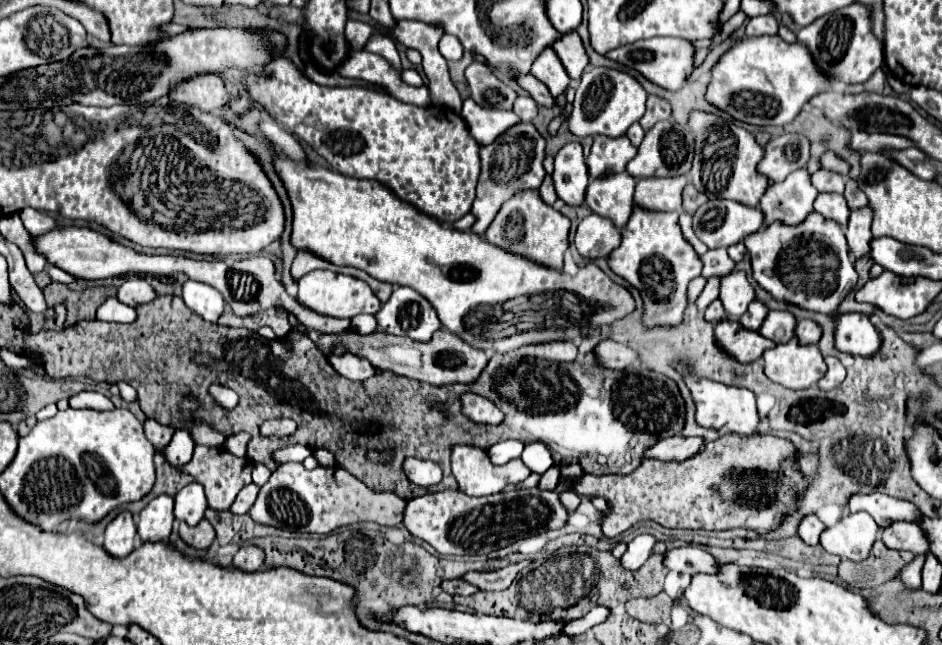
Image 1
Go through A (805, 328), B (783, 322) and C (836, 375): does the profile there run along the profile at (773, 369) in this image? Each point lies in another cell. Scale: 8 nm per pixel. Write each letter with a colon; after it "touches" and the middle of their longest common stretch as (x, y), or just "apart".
A: touches (803, 344)
B: touches (785, 342)
C: touches (825, 372)

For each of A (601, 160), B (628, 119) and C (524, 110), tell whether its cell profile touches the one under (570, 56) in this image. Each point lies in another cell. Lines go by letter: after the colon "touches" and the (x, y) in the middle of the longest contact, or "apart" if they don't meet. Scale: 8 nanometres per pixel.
A: apart
B: touches (583, 72)
C: apart

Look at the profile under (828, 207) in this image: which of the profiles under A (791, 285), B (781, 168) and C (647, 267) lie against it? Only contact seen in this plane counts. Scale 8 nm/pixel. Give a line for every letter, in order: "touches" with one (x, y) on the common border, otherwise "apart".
A: touches (829, 219)
B: apart
C: apart

